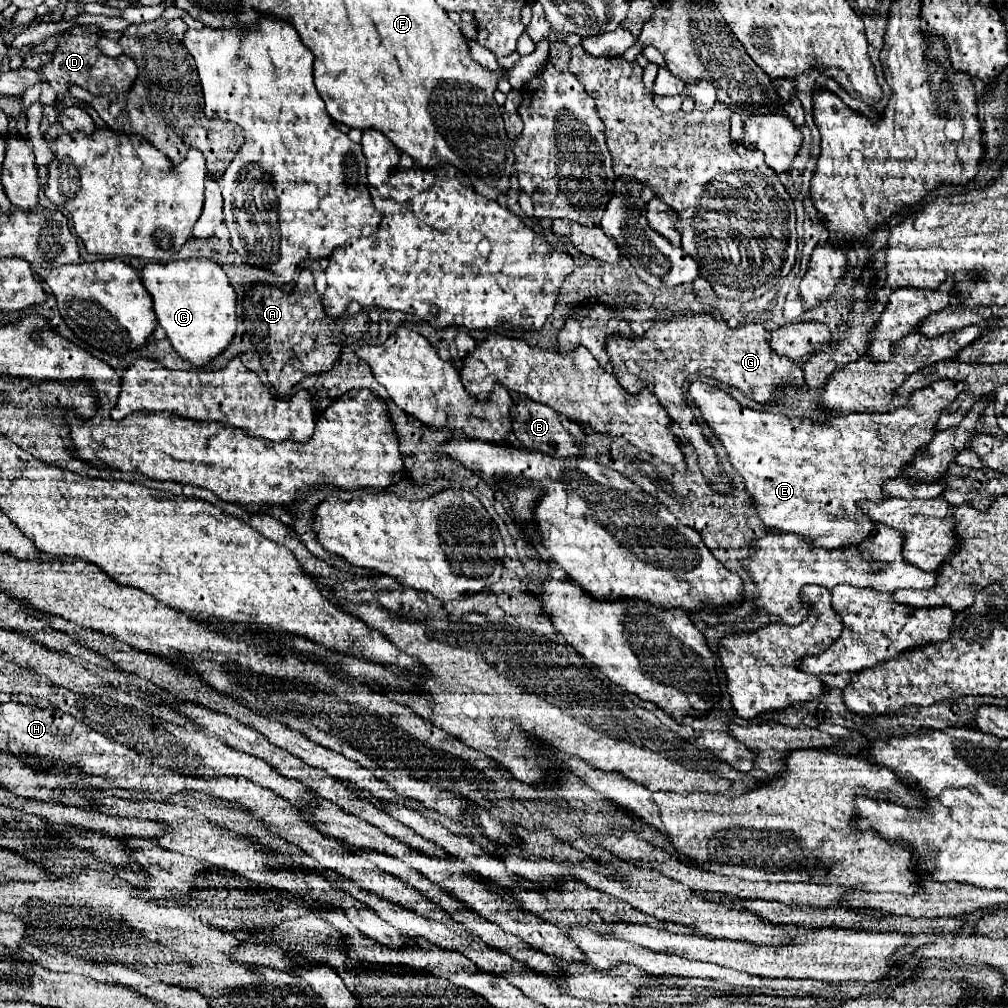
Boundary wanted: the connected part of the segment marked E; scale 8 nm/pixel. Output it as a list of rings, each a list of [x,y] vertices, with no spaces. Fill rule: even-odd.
[[[935,381],[929,387],[915,391],[907,407],[889,413],[839,415],[831,421],[831,425],[811,425],[801,419],[787,419],[779,413],[745,409],[729,393],[703,383],[693,385],[693,397],[699,405],[699,411],[703,413],[705,423],[725,445],[731,465],[737,473],[743,475],[745,487],[751,493],[757,505],[757,513],[765,525],[783,533],[797,533],[809,543],[825,549],[847,549],[865,541],[865,537],[873,535],[875,529],[875,523],[861,511],[861,501],[879,503],[887,499],[883,493],[885,481],[899,477],[913,461],[915,453],[929,445],[937,433],[941,413],[965,389],[967,385],[959,381]]]

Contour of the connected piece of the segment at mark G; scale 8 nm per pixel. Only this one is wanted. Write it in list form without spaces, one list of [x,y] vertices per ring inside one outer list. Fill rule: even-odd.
[[[677,313],[669,321],[653,321],[649,331],[645,331],[645,337],[637,337],[635,341],[631,341],[627,337],[615,335],[607,343],[609,361],[613,365],[613,375],[617,377],[619,385],[633,395],[637,395],[643,387],[653,389],[667,413],[681,425],[687,441],[697,449],[705,481],[709,481],[711,477],[717,479],[713,483],[713,489],[717,493],[729,493],[733,481],[717,465],[717,453],[703,435],[703,427],[699,427],[699,423],[685,423],[685,415],[689,413],[689,409],[683,393],[683,383],[689,375],[705,375],[719,383],[737,387],[745,397],[753,399],[759,405],[775,403],[773,393],[777,389],[787,385],[803,387],[805,383],[801,367],[797,367],[797,363],[789,361],[787,357],[777,355],[769,347],[769,337],[769,331],[765,331],[765,327],[759,323],[729,329],[727,323],[707,315],[687,317]],[[669,407],[677,407],[681,411],[669,411]]]

